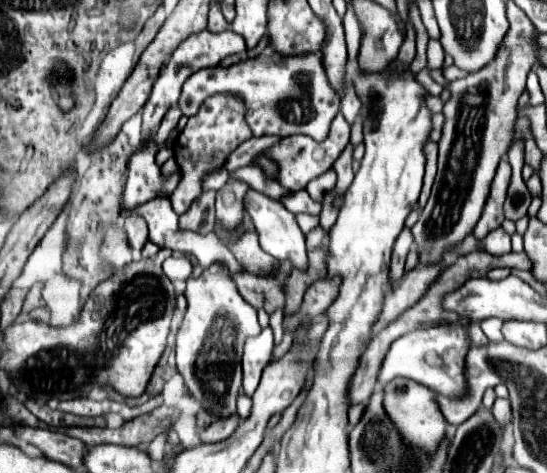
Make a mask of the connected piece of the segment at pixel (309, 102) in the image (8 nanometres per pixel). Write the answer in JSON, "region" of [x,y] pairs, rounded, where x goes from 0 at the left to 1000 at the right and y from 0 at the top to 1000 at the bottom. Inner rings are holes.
{"region":[[[558,114],[558,118],[466,118],[444,123],[426,140],[393,140],[356,152],[342,165],[324,228],[338,245],[353,245],[367,216],[397,195],[437,199],[448,207],[452,224],[452,262],[463,275],[463,288],[481,283],[561,283],[580,300],[590,300],[601,283],[601,266],[620,237],[620,195],[605,182],[598,152],[590,144],[590,114]]]}

